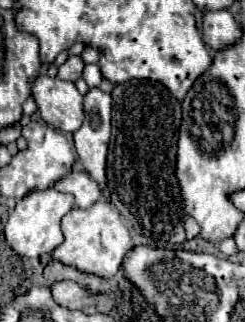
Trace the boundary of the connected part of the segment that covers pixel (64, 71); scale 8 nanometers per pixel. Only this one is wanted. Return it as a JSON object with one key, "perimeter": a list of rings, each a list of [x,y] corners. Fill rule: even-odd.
{"perimeter":[[[69,56],[67,62],[63,66],[59,66],[59,72],[57,76],[61,80],[69,80],[69,82],[75,82],[81,78],[81,72],[83,72],[83,60],[79,56]]]}

